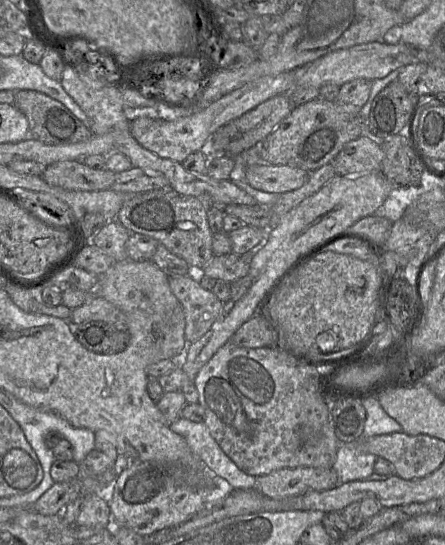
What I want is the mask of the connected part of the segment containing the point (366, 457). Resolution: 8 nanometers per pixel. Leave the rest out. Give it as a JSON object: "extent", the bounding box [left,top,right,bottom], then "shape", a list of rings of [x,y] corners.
{"extent":[332,441,378,486],"shape":[[[360,441],[343,444],[337,451],[332,467],[338,477],[338,486],[356,480],[366,480],[374,472],[378,457],[362,450]]]}

